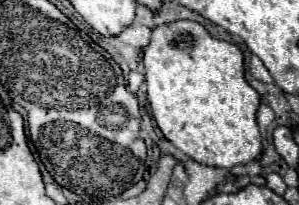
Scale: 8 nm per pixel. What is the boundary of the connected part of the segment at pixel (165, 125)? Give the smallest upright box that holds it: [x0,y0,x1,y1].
[142,20,262,168]

